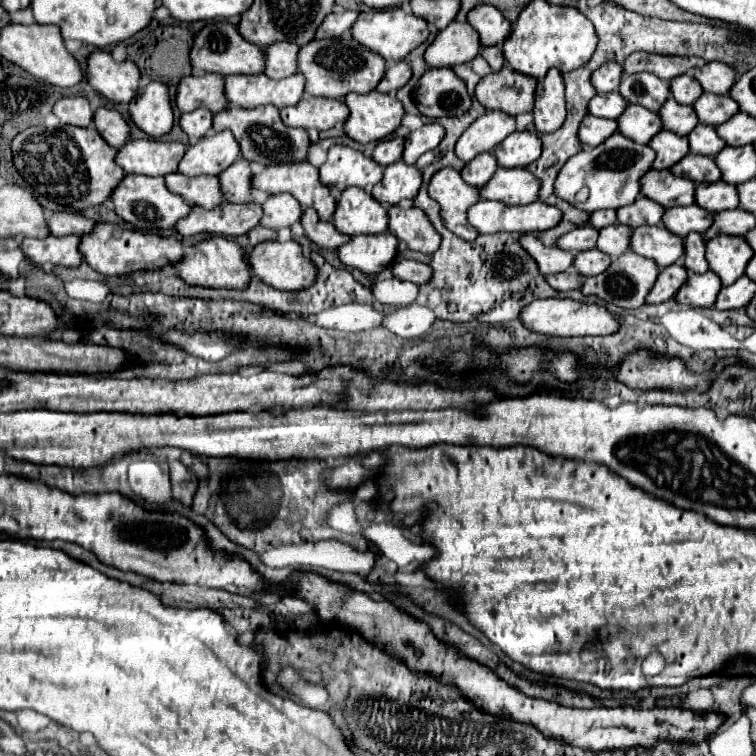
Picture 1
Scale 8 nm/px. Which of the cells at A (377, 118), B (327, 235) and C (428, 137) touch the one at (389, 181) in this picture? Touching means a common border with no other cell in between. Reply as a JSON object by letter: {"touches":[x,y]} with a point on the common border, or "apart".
{"A":"apart","B":"apart","C":{"touches":[407,163]}}

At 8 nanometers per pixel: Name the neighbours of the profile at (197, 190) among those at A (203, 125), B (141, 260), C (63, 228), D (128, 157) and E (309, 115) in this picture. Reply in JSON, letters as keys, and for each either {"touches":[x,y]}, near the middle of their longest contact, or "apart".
{"A":"apart","B":"apart","C":"apart","D":{"touches":[170,174]},"E":"apart"}

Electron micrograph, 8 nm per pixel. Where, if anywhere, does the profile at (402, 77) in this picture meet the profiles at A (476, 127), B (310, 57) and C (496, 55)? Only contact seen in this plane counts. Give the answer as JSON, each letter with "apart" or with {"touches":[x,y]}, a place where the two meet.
{"A":"apart","B":{"touches":[383,77]},"C":"apart"}

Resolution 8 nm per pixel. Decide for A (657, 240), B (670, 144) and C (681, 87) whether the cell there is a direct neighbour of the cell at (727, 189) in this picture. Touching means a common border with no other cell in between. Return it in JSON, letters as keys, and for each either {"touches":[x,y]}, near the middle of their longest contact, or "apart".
{"A":"apart","B":"apart","C":"apart"}

